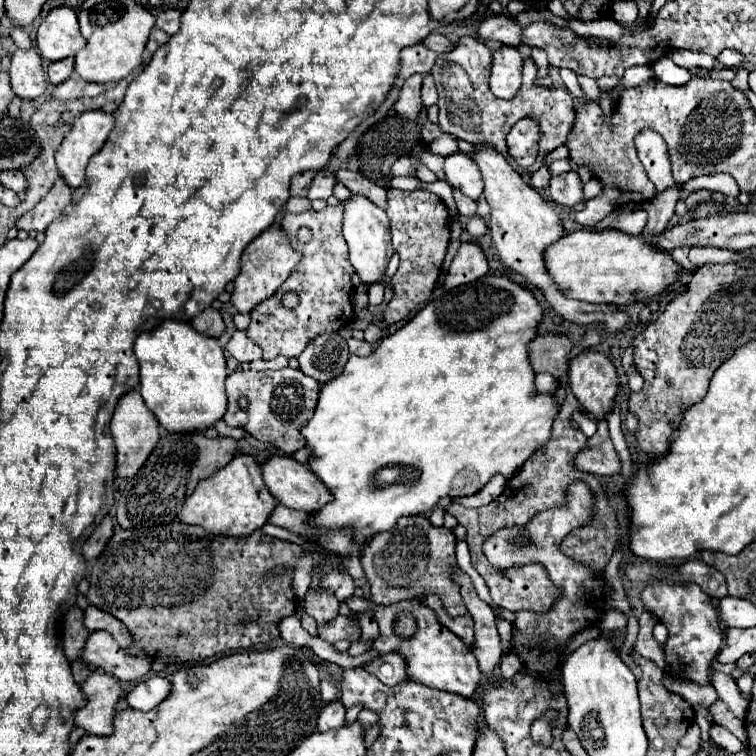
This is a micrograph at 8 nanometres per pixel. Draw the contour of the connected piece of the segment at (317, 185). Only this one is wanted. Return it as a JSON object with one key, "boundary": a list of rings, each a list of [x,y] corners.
{"boundary":[[[320,170],[318,176],[312,180],[312,186],[308,190],[308,198],[316,200],[316,198],[330,198],[332,190],[336,186],[336,176],[330,170]]]}

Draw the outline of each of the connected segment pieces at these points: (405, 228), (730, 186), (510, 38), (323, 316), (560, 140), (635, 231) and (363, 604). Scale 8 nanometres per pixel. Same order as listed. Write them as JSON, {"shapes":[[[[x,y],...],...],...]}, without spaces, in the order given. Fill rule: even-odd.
{"shapes":[[[[388,190],[388,218],[394,250],[400,254],[400,268],[392,278],[394,296],[384,312],[386,326],[404,320],[412,310],[430,300],[436,286],[446,248],[450,242],[450,216],[444,202],[428,190]]],[[[712,174],[712,176],[700,176],[698,180],[690,180],[682,192],[680,192],[680,198],[688,198],[690,192],[694,190],[714,190],[714,192],[722,192],[722,194],[728,194],[728,196],[738,196],[738,186],[736,186],[736,180],[730,176],[730,174]]],[[[498,14],[498,16],[488,16],[480,24],[480,36],[486,40],[498,40],[508,46],[520,46],[522,44],[522,28],[508,16]]],[[[342,204],[338,206],[326,206],[324,210],[306,210],[300,214],[286,212],[282,218],[282,228],[286,230],[292,246],[302,252],[302,260],[294,268],[294,272],[288,276],[288,280],[278,288],[274,296],[258,304],[250,312],[250,324],[246,328],[248,338],[252,338],[262,348],[262,358],[272,360],[278,354],[286,358],[298,358],[300,352],[316,338],[318,334],[332,334],[338,332],[344,324],[352,318],[352,264],[348,260],[348,244],[342,238]],[[302,226],[308,226],[312,230],[312,240],[306,244],[300,244],[296,234]],[[294,290],[300,296],[300,306],[294,310],[288,310],[282,306],[282,294]]],[[[464,36],[460,44],[446,54],[440,54],[434,68],[432,76],[438,88],[438,108],[440,108],[440,128],[458,140],[466,140],[470,144],[484,144],[492,146],[496,152],[500,152],[508,164],[518,172],[518,174],[532,174],[542,166],[542,160],[546,154],[550,154],[554,148],[562,146],[566,142],[568,126],[564,126],[564,120],[556,120],[552,112],[556,110],[568,110],[574,114],[572,108],[572,96],[564,88],[544,88],[536,86],[536,64],[532,58],[524,60],[522,71],[522,86],[524,92],[518,91],[518,94],[512,100],[498,100],[488,86],[488,76],[490,76],[490,66],[492,66],[492,52],[484,46],[484,42],[474,40],[470,36]],[[522,118],[532,118],[540,124],[540,142],[538,142],[538,158],[530,168],[520,168],[508,154],[506,150],[506,136],[510,128],[522,120]]],[[[637,210],[633,212],[612,212],[608,214],[600,224],[596,224],[594,228],[596,230],[604,230],[604,228],[610,228],[610,230],[622,230],[622,232],[628,232],[628,234],[639,235],[641,234],[643,227],[647,221],[647,213],[645,210]]],[[[350,596],[350,598],[346,598],[344,602],[348,604],[348,608],[350,608],[352,612],[358,612],[358,614],[362,614],[362,612],[368,612],[368,610],[370,610],[370,600],[366,600],[366,598]]]]}

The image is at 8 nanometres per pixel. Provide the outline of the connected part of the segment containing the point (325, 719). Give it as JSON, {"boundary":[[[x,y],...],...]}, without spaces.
{"boundary":[[[338,700],[330,702],[318,716],[318,730],[334,730],[344,726],[344,714],[346,708]]]}

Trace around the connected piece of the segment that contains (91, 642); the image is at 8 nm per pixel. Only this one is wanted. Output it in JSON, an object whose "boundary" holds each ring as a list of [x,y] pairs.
{"boundary":[[[96,630],[90,634],[82,652],[82,660],[88,662],[92,668],[102,668],[104,672],[110,672],[118,680],[138,680],[142,676],[140,662],[128,656],[104,630]]]}

